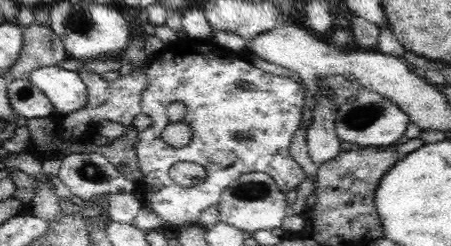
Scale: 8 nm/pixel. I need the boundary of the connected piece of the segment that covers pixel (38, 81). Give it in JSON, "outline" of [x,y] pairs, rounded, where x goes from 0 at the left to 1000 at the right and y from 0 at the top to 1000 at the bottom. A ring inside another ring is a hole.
{"outline":[[[126,264],[86,272],[64,289],[62,325],[104,386],[126,480],[160,451],[182,451],[195,419],[191,350],[173,293],[146,289]]]}

